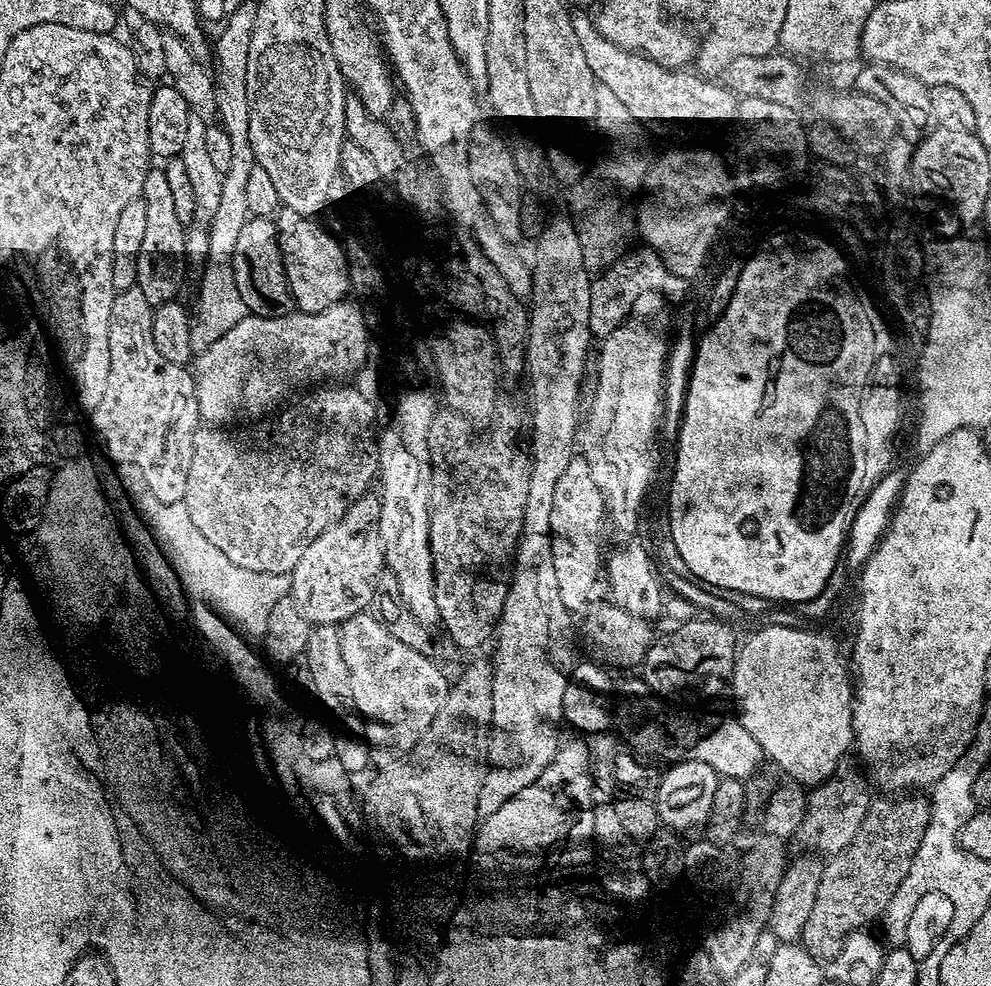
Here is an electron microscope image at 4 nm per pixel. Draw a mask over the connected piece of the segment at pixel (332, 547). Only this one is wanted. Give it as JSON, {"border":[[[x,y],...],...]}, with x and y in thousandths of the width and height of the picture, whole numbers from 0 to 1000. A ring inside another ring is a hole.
{"border":[[[368,501],[359,506],[351,514],[349,521],[341,525],[309,558],[305,566],[301,566],[301,574],[297,574],[294,580],[295,598],[294,605],[297,615],[301,615],[301,623],[311,629],[312,634],[321,633],[346,633],[349,627],[357,627],[357,623],[375,617],[375,608],[379,601],[379,587],[383,580],[388,579],[387,555],[385,554],[385,542],[383,541],[383,526],[385,525],[385,513],[382,502]]]}

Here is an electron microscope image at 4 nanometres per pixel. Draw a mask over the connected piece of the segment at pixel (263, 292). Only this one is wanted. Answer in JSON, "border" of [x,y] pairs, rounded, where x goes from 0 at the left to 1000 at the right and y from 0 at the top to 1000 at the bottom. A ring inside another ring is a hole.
{"border":[[[254,219],[244,229],[234,259],[234,277],[247,313],[256,320],[290,320],[296,315],[295,295],[289,282],[277,222]]]}

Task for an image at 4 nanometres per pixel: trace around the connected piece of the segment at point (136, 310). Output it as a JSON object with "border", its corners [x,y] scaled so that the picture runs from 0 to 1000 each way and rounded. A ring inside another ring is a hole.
{"border":[[[139,290],[114,299],[109,332],[111,379],[107,396],[103,396],[103,408],[91,420],[91,438],[93,434],[98,452],[115,470],[138,475],[141,487],[155,505],[180,510],[188,501],[196,440],[203,433],[204,423],[202,413],[192,408],[195,378],[187,370],[175,370],[159,359],[152,337],[154,313]]]}

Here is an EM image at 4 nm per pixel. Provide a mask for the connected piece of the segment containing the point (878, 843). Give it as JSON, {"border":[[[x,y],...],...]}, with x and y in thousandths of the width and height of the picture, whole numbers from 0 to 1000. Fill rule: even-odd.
{"border":[[[931,806],[881,810],[862,853],[852,863],[835,871],[829,894],[825,897],[821,923],[807,949],[810,961],[822,974],[841,974],[860,945],[875,942],[880,939],[876,937],[883,933],[885,936],[891,930],[902,904],[921,877],[922,868],[937,836],[939,814],[928,807]]]}

